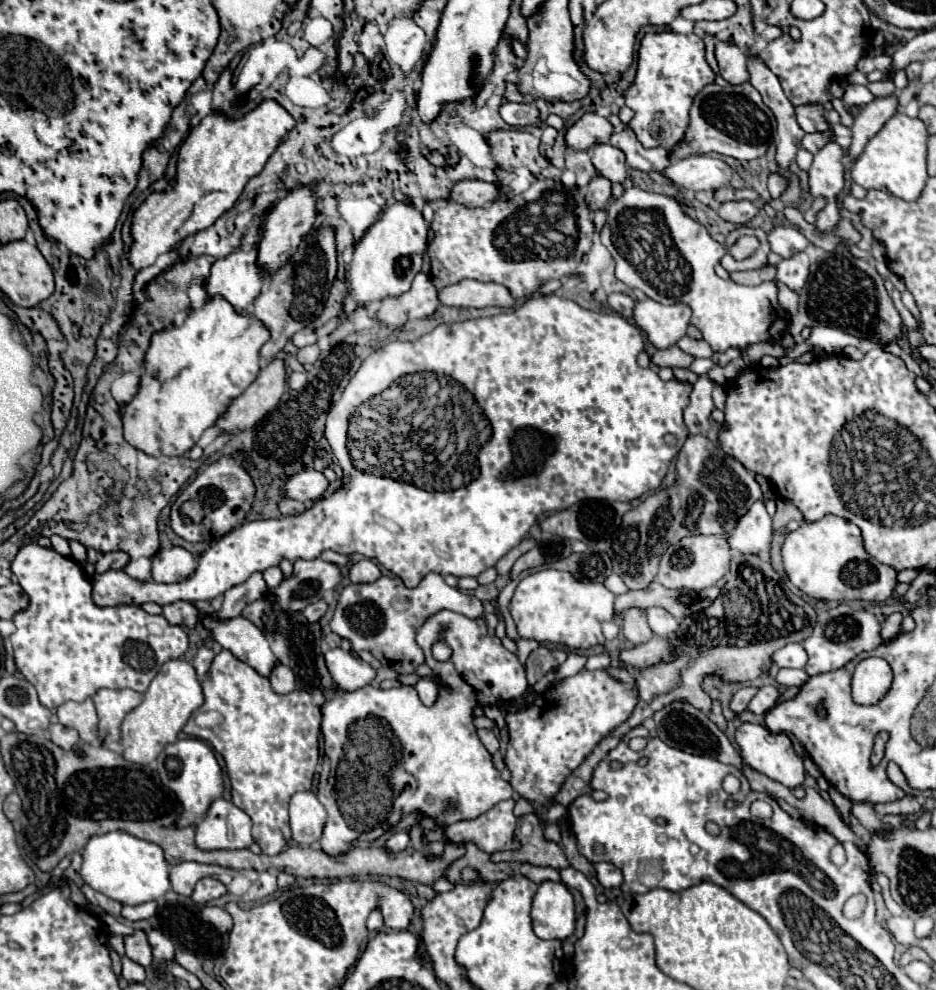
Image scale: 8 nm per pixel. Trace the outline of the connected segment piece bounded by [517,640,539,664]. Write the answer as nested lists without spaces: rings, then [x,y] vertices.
[[[519,640],[517,642],[517,648],[519,648],[519,662],[521,664],[525,664],[525,660],[527,660],[527,656],[529,656],[529,652],[533,652],[533,648],[537,648],[539,644],[535,642],[535,640]]]

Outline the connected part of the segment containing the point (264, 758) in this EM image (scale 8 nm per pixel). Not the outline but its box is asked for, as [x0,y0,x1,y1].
[183,650,321,856]

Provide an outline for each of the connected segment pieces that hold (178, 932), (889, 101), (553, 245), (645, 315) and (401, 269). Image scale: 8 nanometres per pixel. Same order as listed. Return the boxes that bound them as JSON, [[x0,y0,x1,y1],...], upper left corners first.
[[155,896,233,960],[849,94,897,158],[429,178,595,300],[633,296,691,348],[349,200,427,304]]

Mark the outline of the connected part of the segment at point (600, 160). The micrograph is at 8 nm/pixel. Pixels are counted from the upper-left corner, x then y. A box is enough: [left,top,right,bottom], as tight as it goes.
[593,144,627,182]

